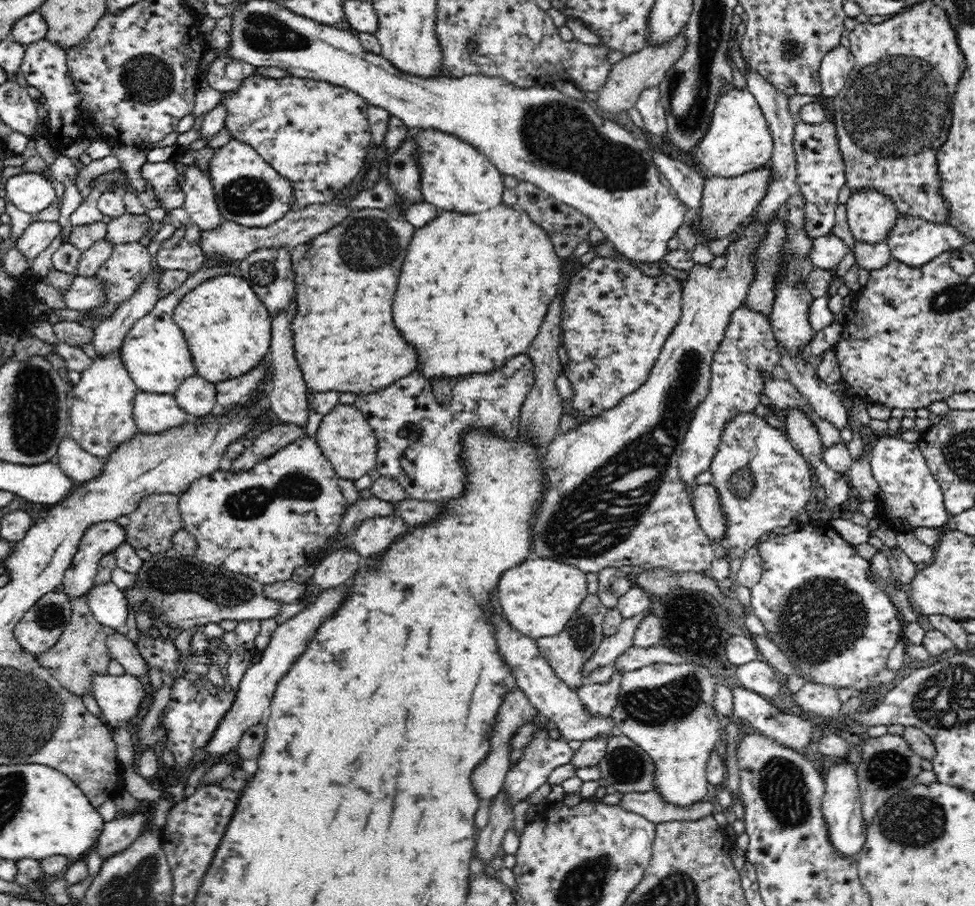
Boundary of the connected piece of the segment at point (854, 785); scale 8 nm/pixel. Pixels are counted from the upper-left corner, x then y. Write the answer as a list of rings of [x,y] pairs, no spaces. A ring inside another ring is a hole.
[[[846,763],[835,764],[830,766],[827,774],[821,811],[828,827],[830,842],[836,849],[836,853],[840,853],[842,857],[858,857],[867,838],[867,828],[861,814],[857,771]]]

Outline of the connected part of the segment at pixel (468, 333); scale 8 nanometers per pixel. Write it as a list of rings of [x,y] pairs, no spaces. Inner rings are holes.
[[[500,203],[498,206],[478,212],[478,214],[460,214],[452,210],[439,210],[438,216],[432,222],[415,230],[406,252],[405,262],[402,264],[402,270],[400,270],[400,282],[398,282],[398,290],[396,290],[394,304],[392,304],[394,326],[398,326],[398,332],[402,334],[402,338],[406,338],[406,342],[410,342],[414,346],[414,350],[418,350],[418,373],[422,373],[422,377],[430,383],[436,379],[448,379],[454,383],[461,377],[495,372],[502,369],[509,358],[526,353],[528,346],[532,344],[532,340],[544,322],[550,304],[559,294],[563,262],[564,260],[556,255],[554,243],[550,241],[548,233],[534,224],[522,208]]]

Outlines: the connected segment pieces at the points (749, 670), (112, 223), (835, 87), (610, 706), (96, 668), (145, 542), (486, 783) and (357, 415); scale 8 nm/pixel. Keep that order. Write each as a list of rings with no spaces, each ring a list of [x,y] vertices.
[[[753,660],[738,665],[736,678],[740,686],[753,690],[769,700],[777,697],[780,692],[780,676],[775,668],[764,660]]]
[[[124,213],[123,215],[109,218],[106,240],[111,244],[128,244],[139,242],[140,239],[150,230],[150,227],[157,227],[148,215],[136,215]]]
[[[838,45],[829,50],[819,68],[822,94],[834,98],[846,84],[846,78],[854,68],[855,58],[848,47]]]
[[[615,670],[608,682],[587,683],[578,688],[580,702],[590,715],[598,717],[611,717],[612,711],[618,702],[620,694],[621,676],[624,672]]]
[[[88,594],[80,595],[71,603],[71,619],[59,641],[35,658],[66,690],[82,697],[83,694],[90,694],[94,674],[109,674],[108,664],[113,658],[106,645],[106,627],[93,615],[88,605]]]
[[[150,494],[145,496],[137,510],[127,515],[130,522],[125,526],[126,541],[135,548],[146,548],[151,553],[161,553],[172,549],[172,536],[184,529],[183,520],[179,510],[179,495],[176,494]]]
[[[518,686],[505,694],[502,704],[498,709],[498,718],[496,718],[492,736],[490,736],[490,754],[483,758],[483,761],[473,770],[473,777],[470,778],[474,791],[476,791],[480,799],[493,799],[505,786],[505,777],[511,768],[510,752],[513,737],[519,732],[521,727],[524,727],[529,721],[534,720],[537,713],[538,710]]]
[[[338,403],[323,416],[315,439],[339,478],[355,481],[366,473],[374,472],[378,450],[377,438],[370,423],[358,407]]]

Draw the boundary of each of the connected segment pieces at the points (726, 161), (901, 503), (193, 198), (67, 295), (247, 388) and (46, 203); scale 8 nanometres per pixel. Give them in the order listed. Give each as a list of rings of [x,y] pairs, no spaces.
[[[739,82],[717,98],[709,129],[695,146],[693,155],[707,177],[730,178],[770,164],[772,153],[773,136],[766,117],[756,97],[748,91],[745,83]]]
[[[882,436],[874,447],[871,448],[870,462],[872,475],[876,479],[877,488],[880,492],[876,494],[874,501],[877,506],[877,516],[874,523],[892,525],[896,531],[908,529],[914,532],[920,528],[942,527],[949,520],[948,510],[944,506],[941,486],[933,477],[925,458],[922,456],[916,442],[909,443],[898,436]]]
[[[190,164],[184,168],[183,189],[185,211],[202,230],[214,230],[223,223],[216,202],[211,177],[200,166]]]
[[[75,276],[70,288],[60,292],[64,297],[66,309],[82,312],[102,307],[107,302],[107,295],[102,279],[92,276]]]
[[[268,354],[261,358],[258,366],[244,376],[217,382],[216,385],[216,407],[228,408],[232,405],[242,403],[249,397],[250,392],[262,382],[267,376],[267,369],[271,364]]]
[[[26,171],[9,177],[5,190],[10,202],[34,217],[45,208],[53,206],[52,202],[56,198],[54,186],[46,176]]]

